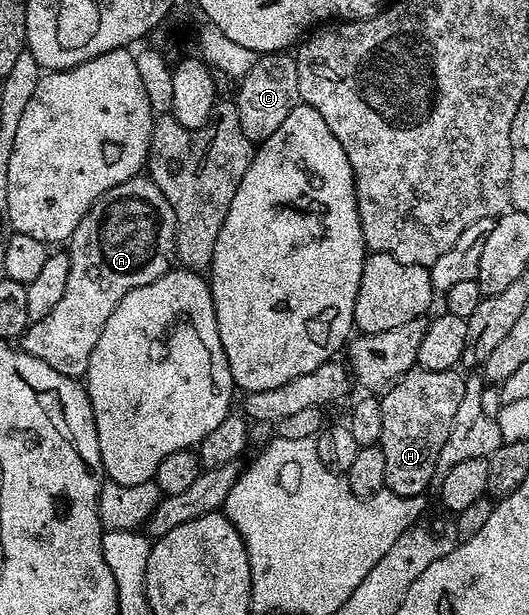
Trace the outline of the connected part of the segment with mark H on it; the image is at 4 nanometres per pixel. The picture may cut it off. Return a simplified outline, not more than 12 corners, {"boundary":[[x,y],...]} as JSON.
{"boundary":[[408,369],[381,397],[386,488],[420,496],[464,398],[461,371]]}

